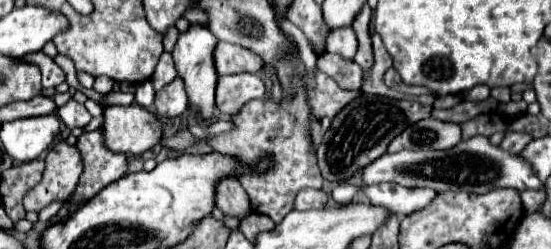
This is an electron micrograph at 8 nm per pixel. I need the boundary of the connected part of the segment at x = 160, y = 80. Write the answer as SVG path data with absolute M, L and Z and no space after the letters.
M163 52L163 54L161 54L161 58L159 58L159 64L157 64L157 70L155 70L153 78L151 78L153 88L159 92L163 86L167 86L169 82L173 82L173 78L175 78L175 76L177 76L177 72L175 72L173 58L171 58L171 54L169 54L169 52Z

